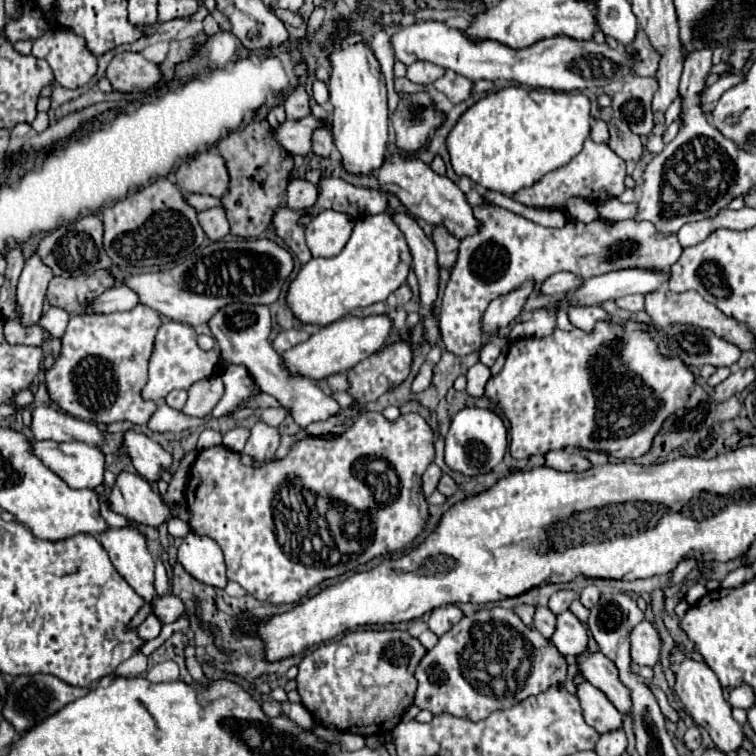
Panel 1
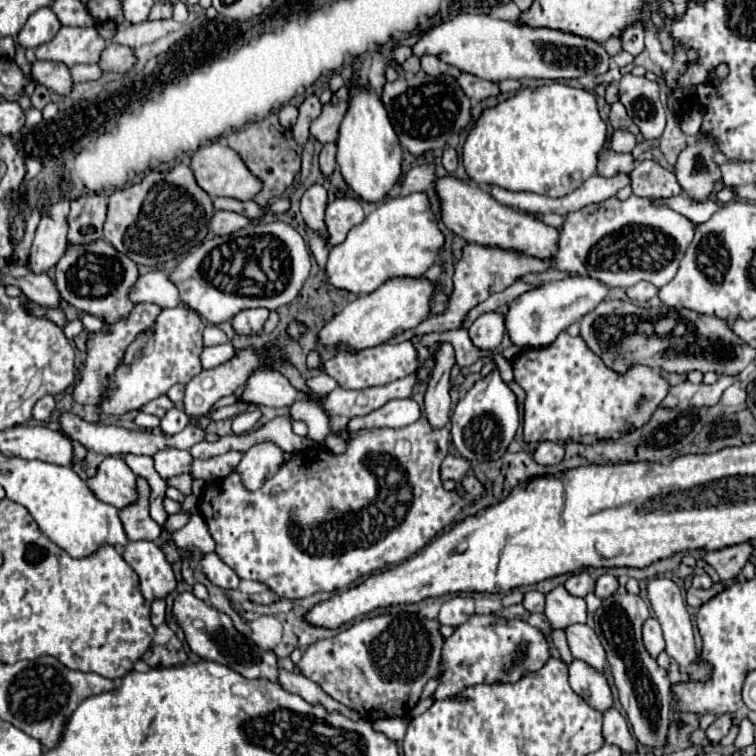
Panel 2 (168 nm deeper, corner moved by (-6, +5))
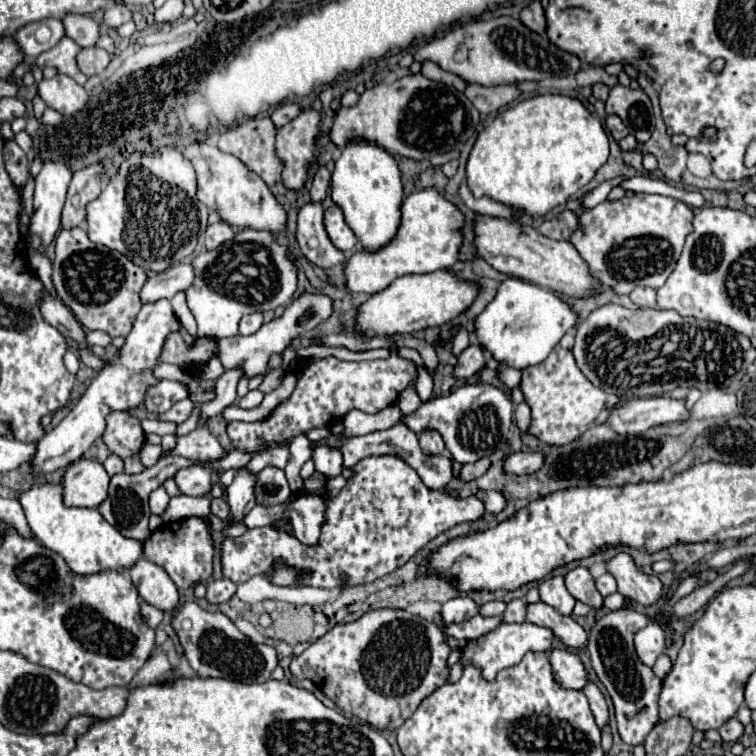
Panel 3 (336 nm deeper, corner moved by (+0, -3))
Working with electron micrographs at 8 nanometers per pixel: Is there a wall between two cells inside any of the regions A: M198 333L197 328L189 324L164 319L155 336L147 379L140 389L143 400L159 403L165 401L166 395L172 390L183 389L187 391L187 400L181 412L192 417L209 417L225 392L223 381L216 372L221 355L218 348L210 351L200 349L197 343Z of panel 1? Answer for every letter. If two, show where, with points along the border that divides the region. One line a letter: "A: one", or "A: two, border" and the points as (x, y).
A: two, border (215, 372), (195, 381), (186, 390)

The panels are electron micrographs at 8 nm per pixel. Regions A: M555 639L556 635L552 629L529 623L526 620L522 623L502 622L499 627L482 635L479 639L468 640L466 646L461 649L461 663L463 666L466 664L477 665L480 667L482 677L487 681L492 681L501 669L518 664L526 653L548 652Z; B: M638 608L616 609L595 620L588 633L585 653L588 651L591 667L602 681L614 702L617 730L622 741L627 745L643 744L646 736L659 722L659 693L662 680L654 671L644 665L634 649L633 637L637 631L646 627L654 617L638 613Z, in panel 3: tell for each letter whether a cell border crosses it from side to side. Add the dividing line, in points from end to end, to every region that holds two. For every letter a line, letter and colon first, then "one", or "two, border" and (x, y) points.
A: one
B: one

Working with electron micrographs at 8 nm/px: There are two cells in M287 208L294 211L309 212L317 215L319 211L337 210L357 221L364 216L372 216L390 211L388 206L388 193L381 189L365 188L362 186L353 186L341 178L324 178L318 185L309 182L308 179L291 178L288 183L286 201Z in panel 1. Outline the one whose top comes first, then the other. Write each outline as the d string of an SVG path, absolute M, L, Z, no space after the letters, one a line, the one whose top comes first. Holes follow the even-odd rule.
M291 178L288 183L285 205L294 211L308 212L316 205L319 196L317 185L308 179Z
M324 178L317 188L319 196L316 205L308 210L312 215L323 209L337 210L357 221L364 216L390 211L388 193L381 189L353 186L341 178Z

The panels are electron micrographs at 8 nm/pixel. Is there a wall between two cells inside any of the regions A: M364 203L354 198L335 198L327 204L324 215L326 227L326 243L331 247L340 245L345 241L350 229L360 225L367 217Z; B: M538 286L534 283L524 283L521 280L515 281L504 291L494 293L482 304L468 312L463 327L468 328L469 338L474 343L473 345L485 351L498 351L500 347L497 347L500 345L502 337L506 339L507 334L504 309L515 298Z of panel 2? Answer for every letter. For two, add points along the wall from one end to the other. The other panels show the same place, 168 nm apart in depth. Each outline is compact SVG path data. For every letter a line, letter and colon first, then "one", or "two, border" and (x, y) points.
A: one
B: two, border (503, 310), (483, 312), (468, 328)

